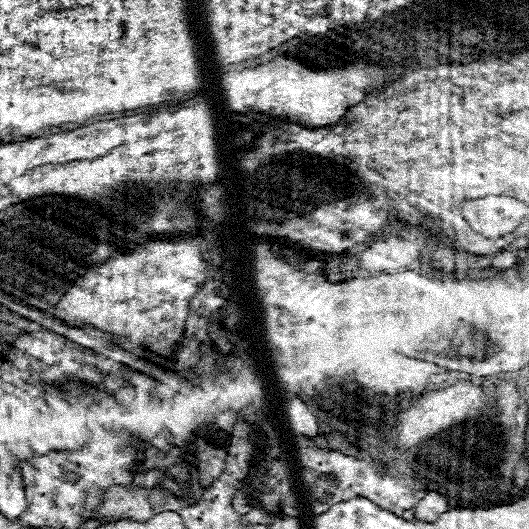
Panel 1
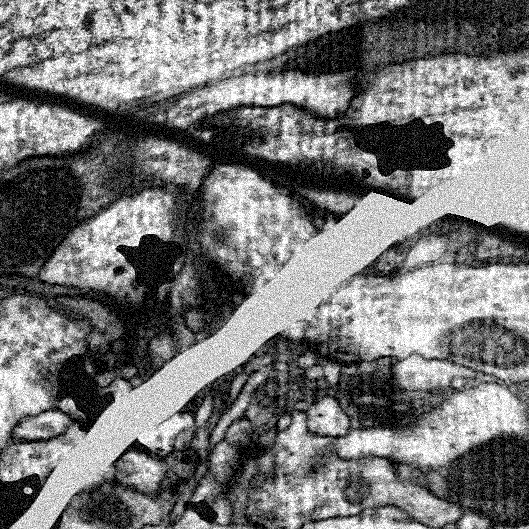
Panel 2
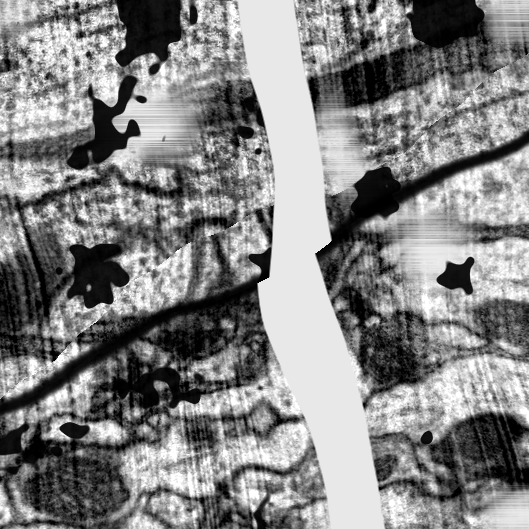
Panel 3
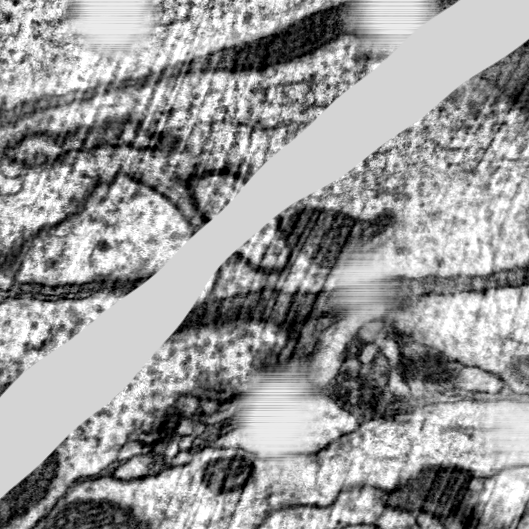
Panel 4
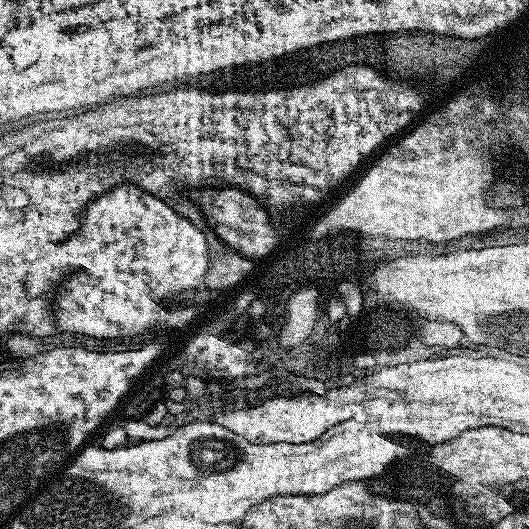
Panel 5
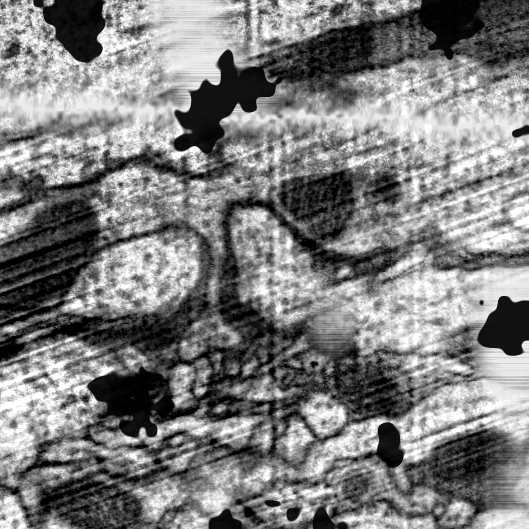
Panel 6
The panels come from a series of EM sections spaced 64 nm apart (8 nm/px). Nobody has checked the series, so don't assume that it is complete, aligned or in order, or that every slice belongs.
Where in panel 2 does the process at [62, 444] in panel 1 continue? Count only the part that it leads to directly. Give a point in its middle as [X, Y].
[50, 423]

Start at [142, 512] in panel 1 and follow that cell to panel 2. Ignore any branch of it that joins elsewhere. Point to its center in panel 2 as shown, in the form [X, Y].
[115, 510]

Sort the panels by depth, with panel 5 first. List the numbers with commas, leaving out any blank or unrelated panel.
5, 4, 3, 6, 2, 1

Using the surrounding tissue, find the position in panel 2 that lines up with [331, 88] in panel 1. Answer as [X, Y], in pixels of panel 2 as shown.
[341, 84]

